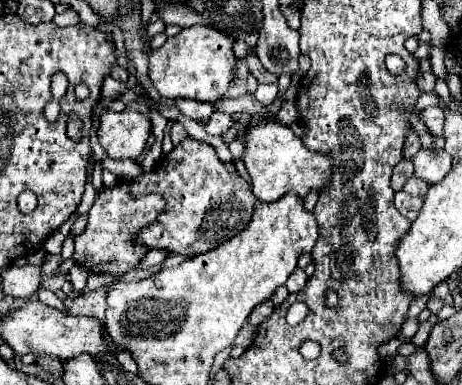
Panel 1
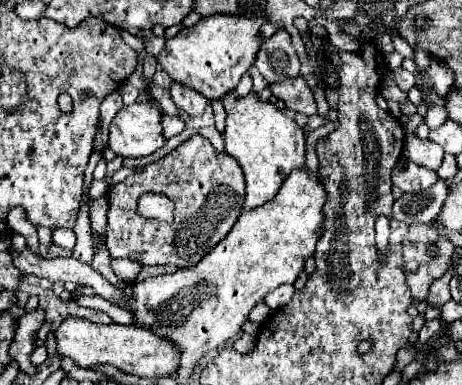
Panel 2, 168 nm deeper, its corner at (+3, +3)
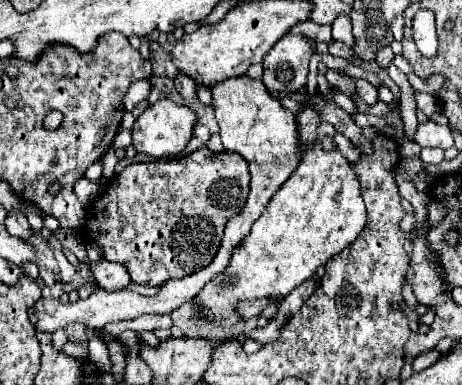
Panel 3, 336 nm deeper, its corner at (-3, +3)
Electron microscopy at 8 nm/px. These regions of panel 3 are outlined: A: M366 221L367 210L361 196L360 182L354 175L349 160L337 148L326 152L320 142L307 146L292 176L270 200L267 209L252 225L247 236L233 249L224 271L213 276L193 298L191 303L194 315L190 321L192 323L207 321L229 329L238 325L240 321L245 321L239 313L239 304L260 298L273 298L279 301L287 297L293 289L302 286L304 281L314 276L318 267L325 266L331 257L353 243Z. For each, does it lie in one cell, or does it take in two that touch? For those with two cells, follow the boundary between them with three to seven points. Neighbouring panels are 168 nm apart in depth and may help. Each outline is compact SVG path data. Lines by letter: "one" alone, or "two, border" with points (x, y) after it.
A: one

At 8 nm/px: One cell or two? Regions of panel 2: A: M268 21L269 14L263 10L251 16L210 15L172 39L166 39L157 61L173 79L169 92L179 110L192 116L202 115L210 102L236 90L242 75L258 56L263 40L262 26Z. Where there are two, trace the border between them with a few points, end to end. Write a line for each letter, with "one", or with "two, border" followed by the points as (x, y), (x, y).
A: two, border (173, 82), (181, 82), (194, 88), (209, 102)

